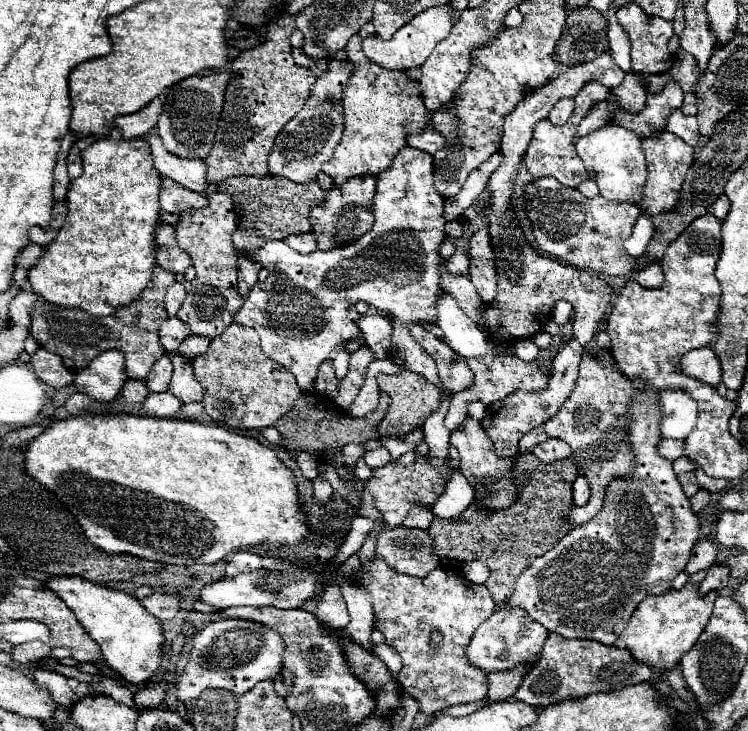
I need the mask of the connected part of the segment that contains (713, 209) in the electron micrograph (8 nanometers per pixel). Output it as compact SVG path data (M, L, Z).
M726 194L718 196L718 200L708 208L708 212L714 214L718 220L724 220L728 216L728 210L730 210L730 202L728 202L728 196Z

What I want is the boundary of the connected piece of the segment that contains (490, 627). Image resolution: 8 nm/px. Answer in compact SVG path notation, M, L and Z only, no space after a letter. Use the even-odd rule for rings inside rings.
M502 606L486 622L478 626L478 632L474 634L466 654L472 664L480 666L486 672L508 670L518 662L534 664L542 652L542 644L548 638L548 634L550 632L540 622L532 620L524 608Z

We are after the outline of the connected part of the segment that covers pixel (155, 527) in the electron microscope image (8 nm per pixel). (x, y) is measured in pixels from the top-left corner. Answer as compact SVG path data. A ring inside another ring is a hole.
M118 414L118 416L68 416L66 420L54 422L46 432L42 432L38 438L34 438L26 450L26 472L34 476L40 484L44 484L48 490L52 490L58 500L74 512L76 520L82 524L84 534L102 548L108 554L126 552L132 556L140 556L146 560L156 560L162 564L216 564L226 556L232 556L240 550L246 550L250 546L298 546L302 544L308 534L308 518L298 502L298 488L294 480L294 472L286 468L276 452L258 440L250 436L242 436L236 432L230 432L222 426L214 424L200 424L192 420L174 420L174 418L158 418L158 416L146 416L146 414Z

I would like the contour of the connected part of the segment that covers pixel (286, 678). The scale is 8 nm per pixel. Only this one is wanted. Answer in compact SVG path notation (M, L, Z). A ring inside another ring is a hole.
M282 670L280 672L280 676L274 680L274 686L276 686L276 692L280 694L280 696L288 696L290 692L292 692L292 678L294 678L294 674L290 672L290 670Z

